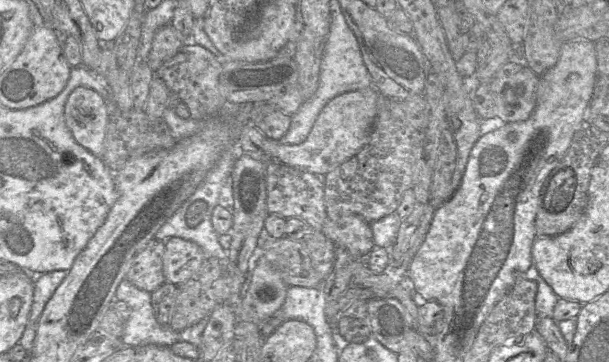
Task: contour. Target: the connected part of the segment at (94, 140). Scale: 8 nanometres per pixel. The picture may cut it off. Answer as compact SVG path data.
M76 87L67 98L64 118L76 142L102 158L108 125L108 101L91 88Z

